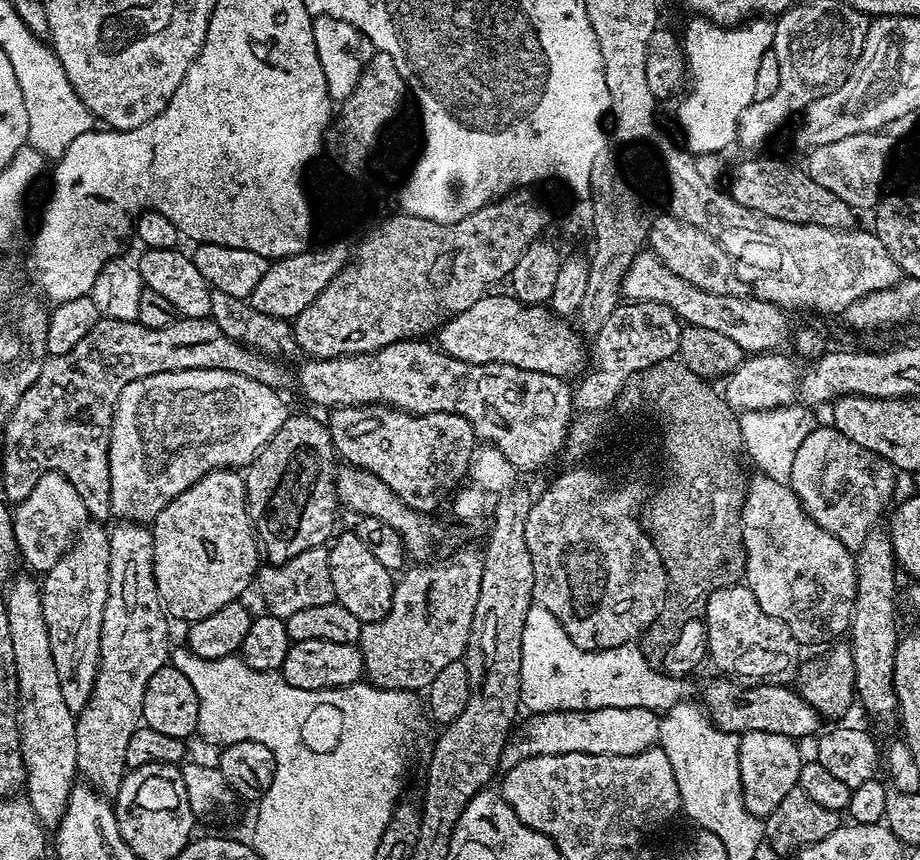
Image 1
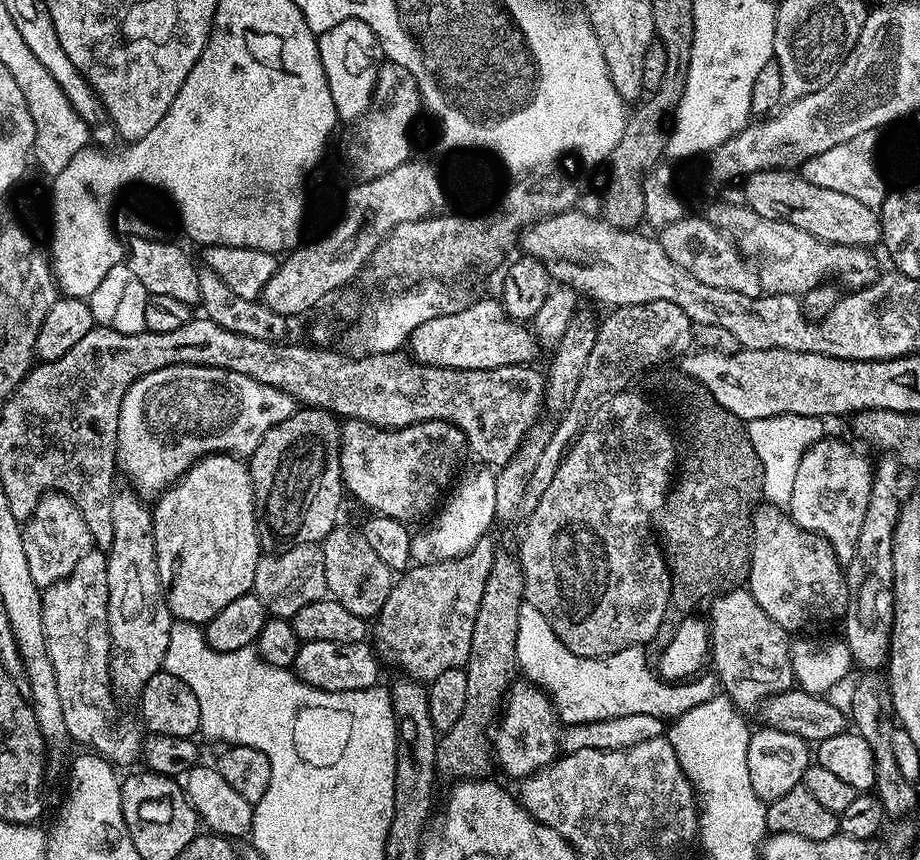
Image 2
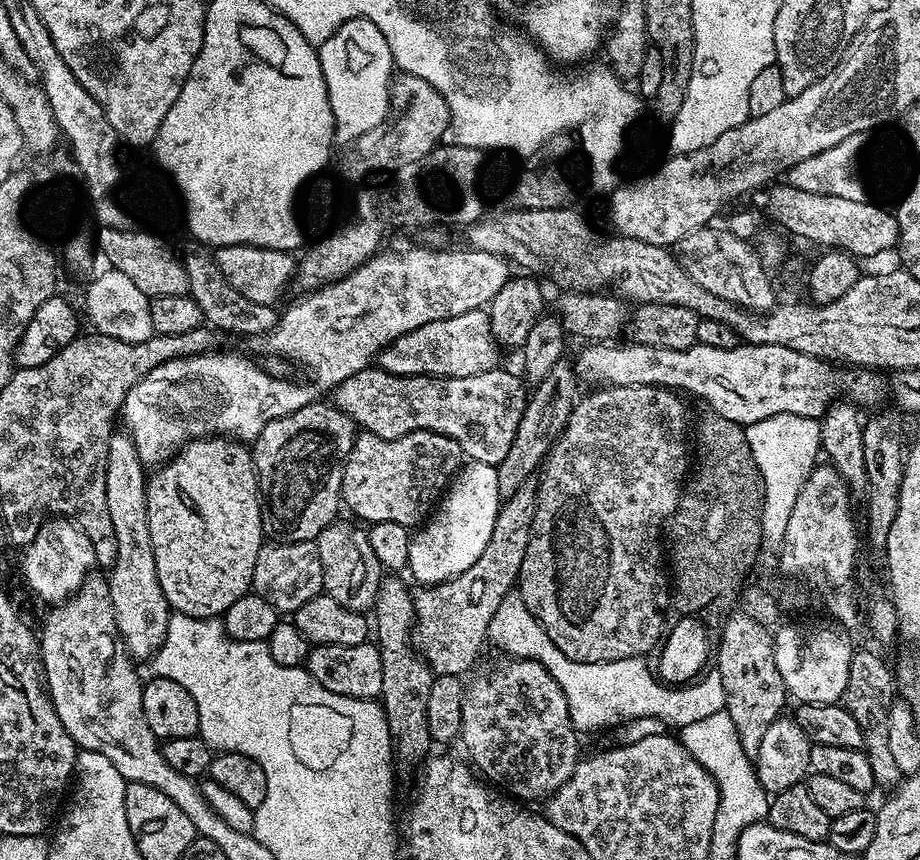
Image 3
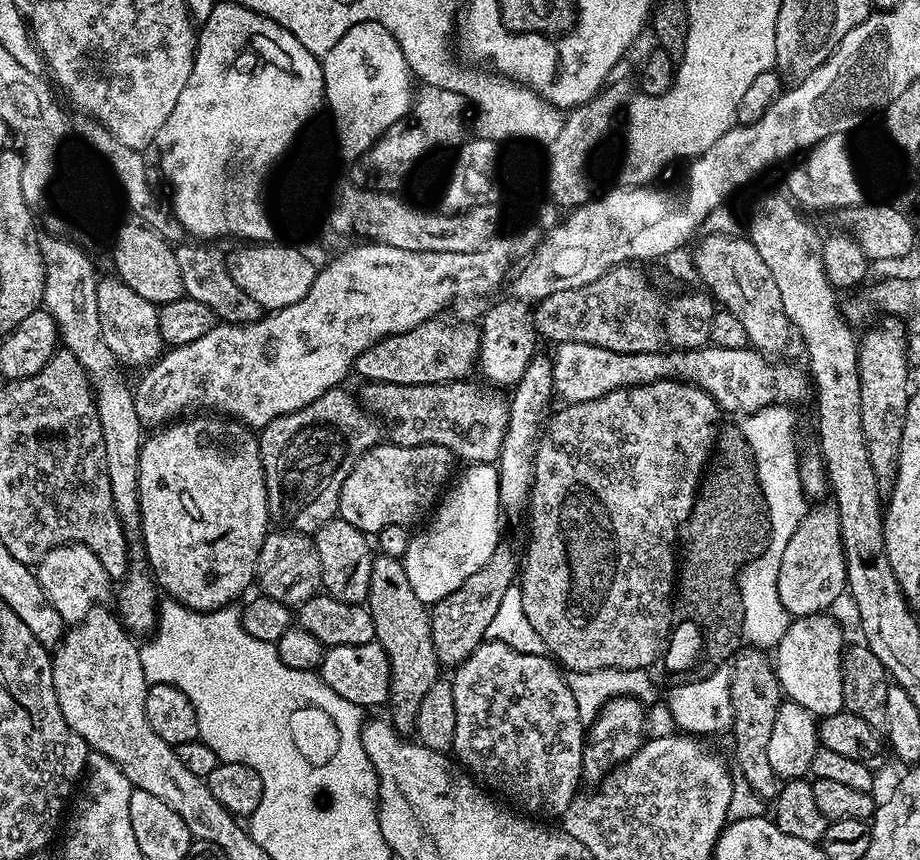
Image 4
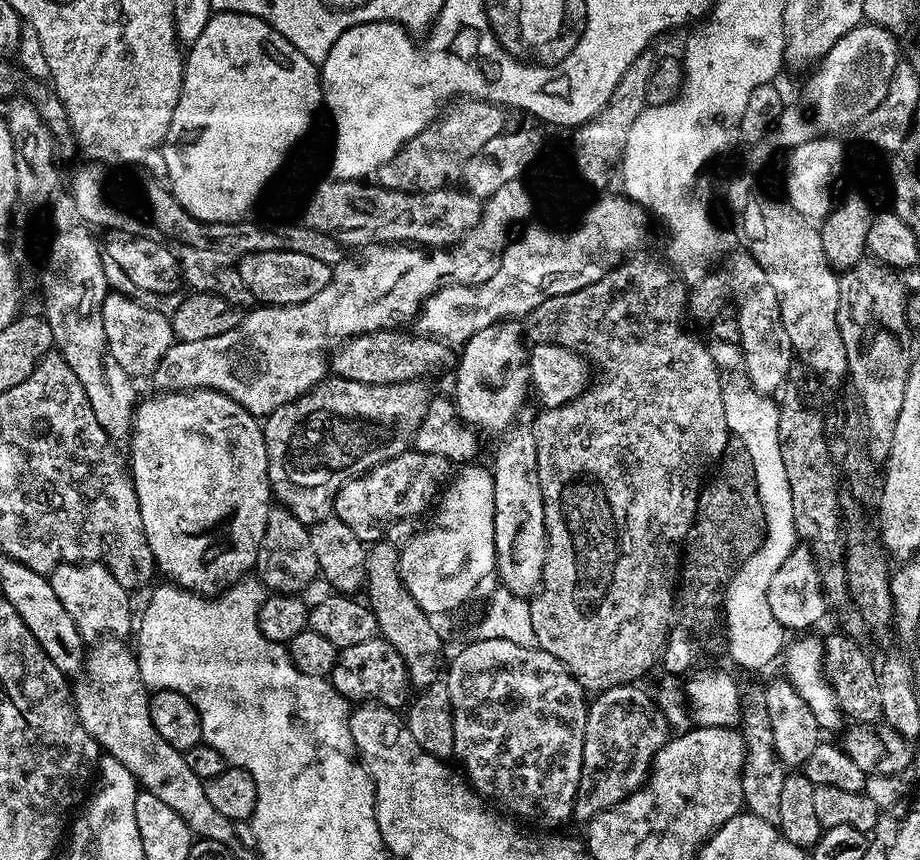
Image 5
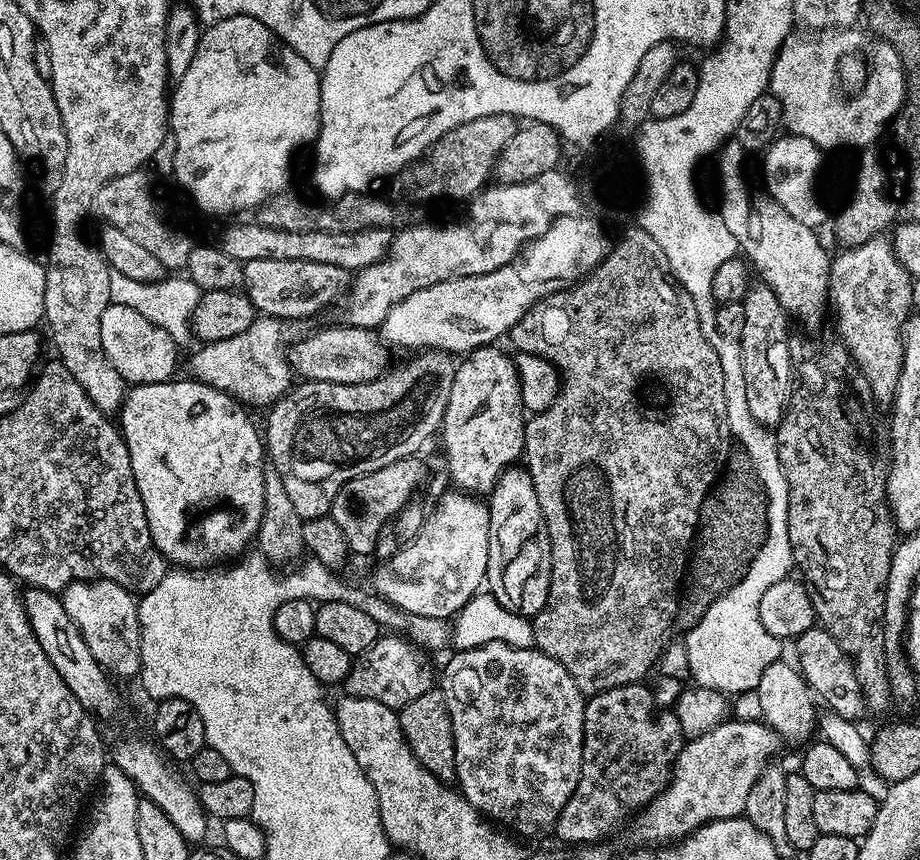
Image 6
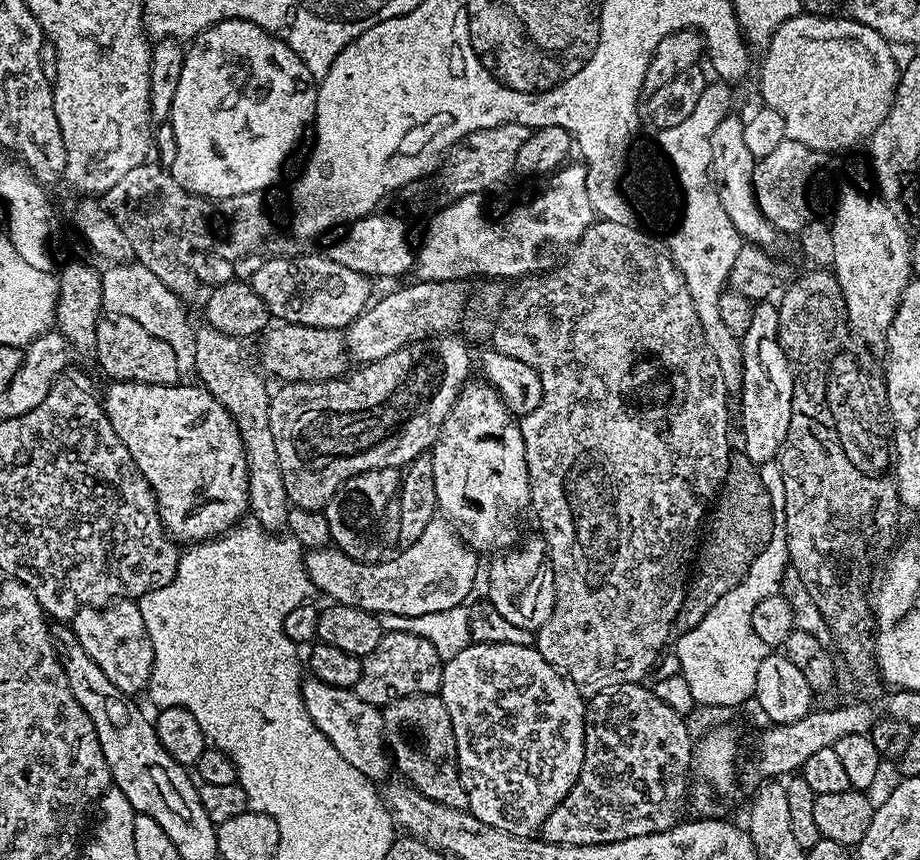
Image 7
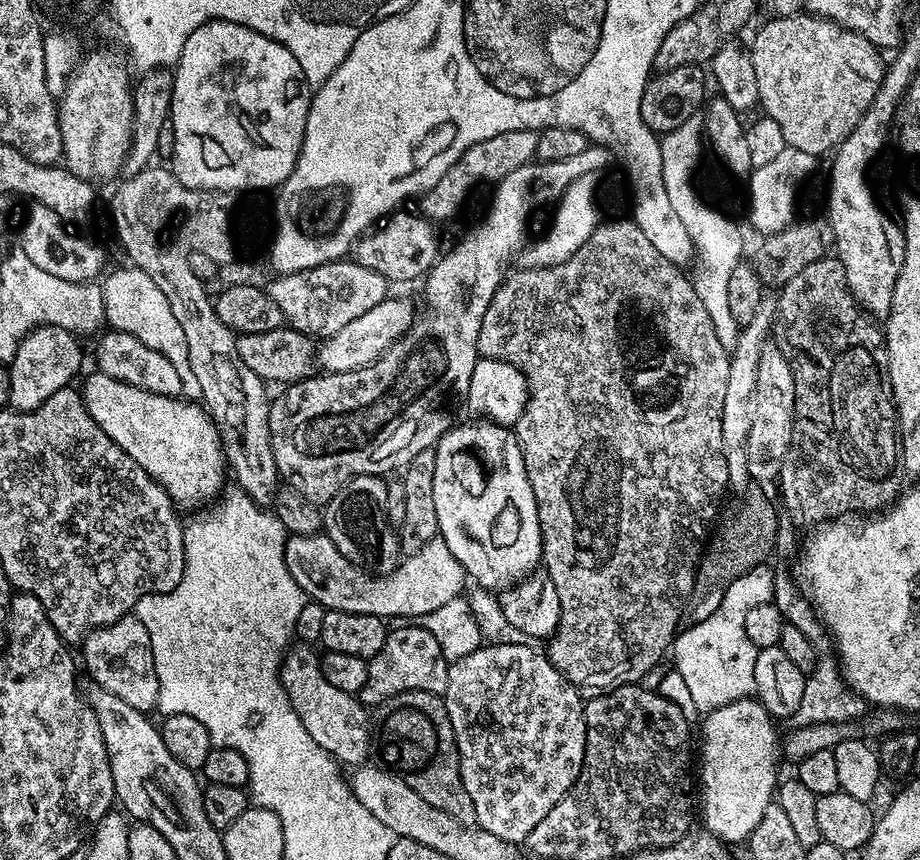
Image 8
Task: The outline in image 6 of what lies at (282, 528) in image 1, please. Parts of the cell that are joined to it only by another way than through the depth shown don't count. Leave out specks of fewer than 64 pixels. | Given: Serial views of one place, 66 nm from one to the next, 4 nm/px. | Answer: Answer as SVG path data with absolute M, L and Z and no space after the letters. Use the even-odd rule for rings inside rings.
M424 350L413 356L416 357L413 360L406 361L401 368L389 367L383 376L365 384L335 384L334 382L322 382L321 380L297 383L295 387L285 392L275 404L271 405L269 412L272 413L268 416L268 432L266 428L266 452L270 457L271 467L282 478L282 486L286 486L286 495L290 497L290 503L294 505L294 510L298 510L301 521L329 515L338 490L346 482L350 482L355 476L361 476L374 470L382 470L382 466L390 466L390 462L398 462L403 456L419 453L421 451L419 448L431 436L435 437L439 433L444 423L444 411L446 410L446 402L450 398L450 386L454 382L457 361L449 353L439 350Z

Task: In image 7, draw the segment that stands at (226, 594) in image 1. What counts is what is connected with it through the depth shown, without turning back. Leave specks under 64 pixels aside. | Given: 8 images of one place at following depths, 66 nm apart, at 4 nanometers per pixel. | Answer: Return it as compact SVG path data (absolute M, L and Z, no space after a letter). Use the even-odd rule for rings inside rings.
M134 381L109 383L104 392L102 415L130 450L142 478L156 496L156 511L168 535L181 545L211 541L246 516L248 506L248 451L230 413L214 394L195 383L148 385Z

